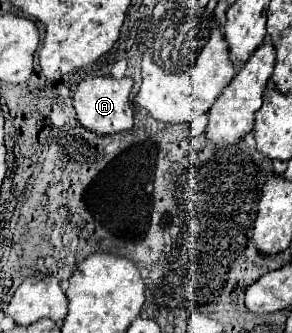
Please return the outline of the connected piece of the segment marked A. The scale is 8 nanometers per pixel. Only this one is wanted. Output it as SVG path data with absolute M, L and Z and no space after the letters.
M98 76L98 78L88 78L84 82L78 84L76 92L74 92L74 110L76 110L76 118L78 122L98 134L98 136L106 136L106 134L118 134L118 132L128 132L134 124L134 112L132 112L132 104L128 100L130 90L132 90L132 78L112 78L112 76Z

